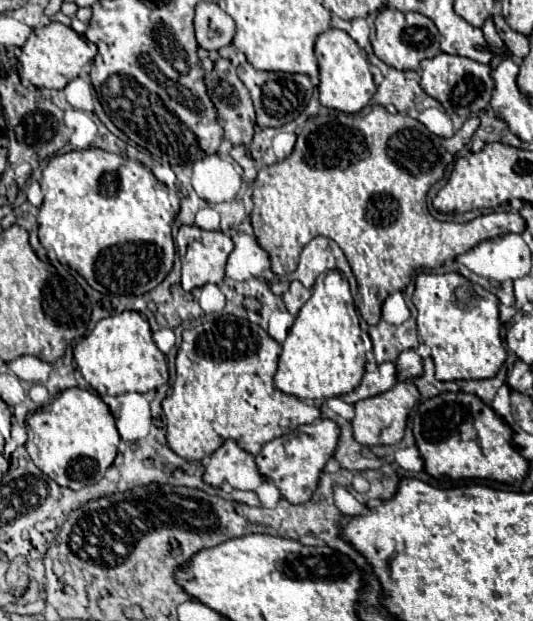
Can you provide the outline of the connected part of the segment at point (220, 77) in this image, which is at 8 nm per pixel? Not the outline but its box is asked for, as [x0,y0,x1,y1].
[205,58,255,146]

